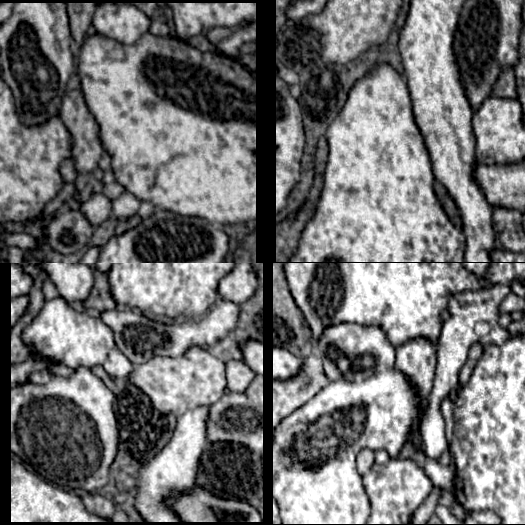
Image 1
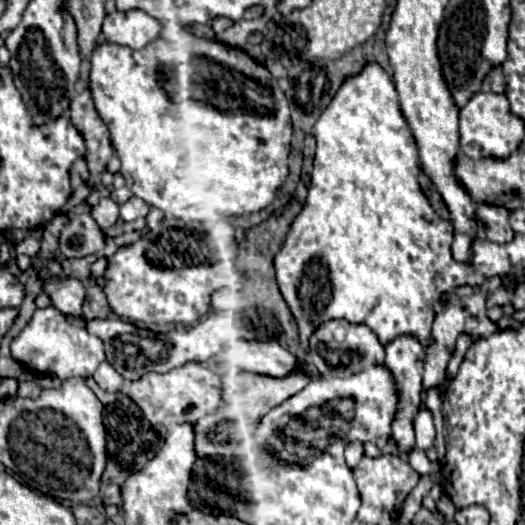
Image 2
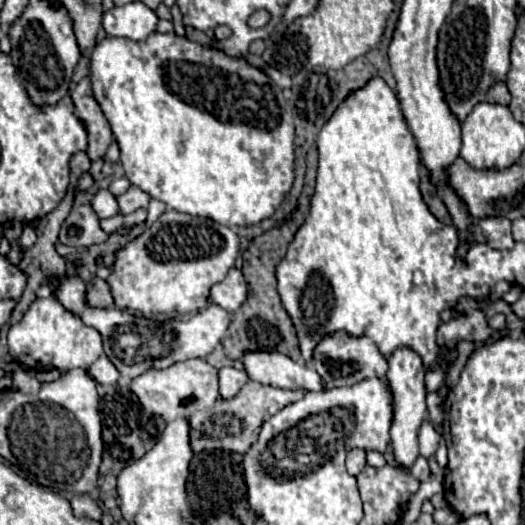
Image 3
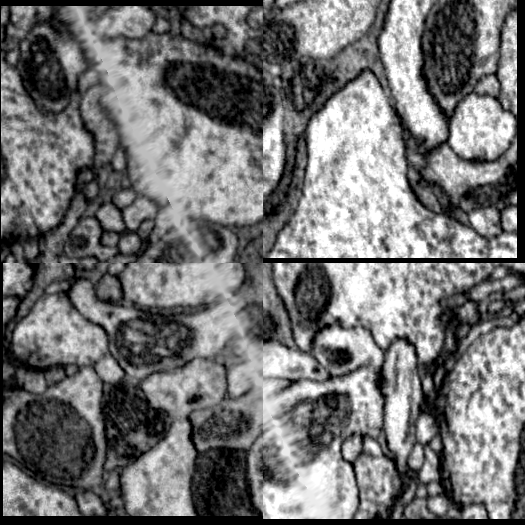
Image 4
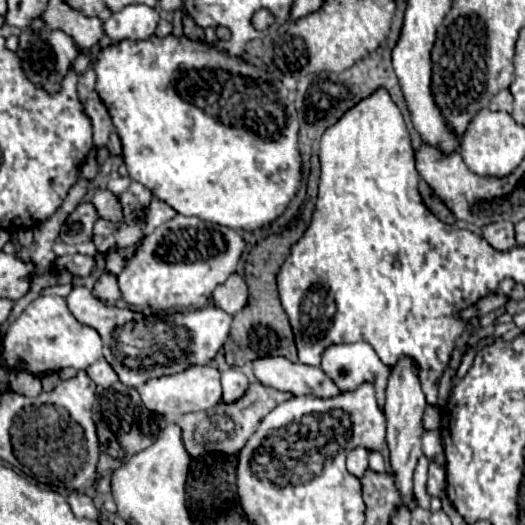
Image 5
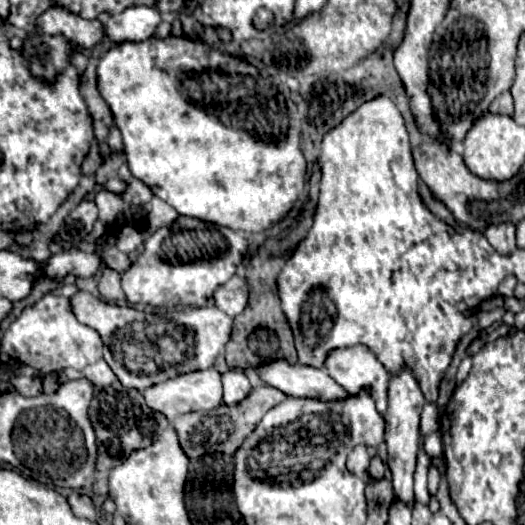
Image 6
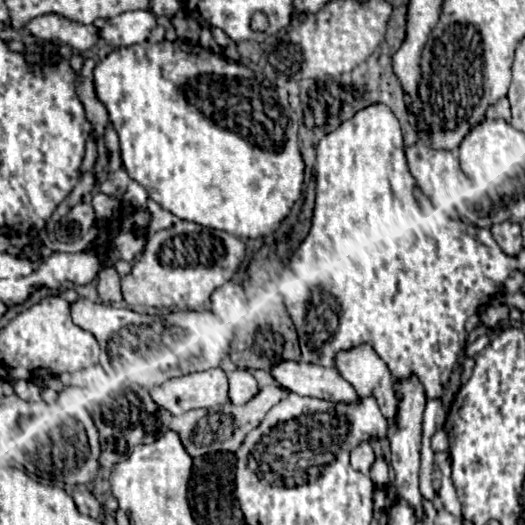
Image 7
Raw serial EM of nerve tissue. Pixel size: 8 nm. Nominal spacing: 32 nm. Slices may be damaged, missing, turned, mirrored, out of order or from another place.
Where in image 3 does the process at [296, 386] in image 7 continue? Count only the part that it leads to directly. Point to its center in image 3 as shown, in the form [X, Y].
[273, 369]

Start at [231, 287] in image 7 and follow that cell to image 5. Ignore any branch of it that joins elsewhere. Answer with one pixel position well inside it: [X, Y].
[232, 297]

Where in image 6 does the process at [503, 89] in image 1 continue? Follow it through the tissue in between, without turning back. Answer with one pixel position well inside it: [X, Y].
[505, 104]

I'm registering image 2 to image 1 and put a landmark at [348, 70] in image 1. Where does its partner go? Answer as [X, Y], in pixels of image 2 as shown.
[334, 63]

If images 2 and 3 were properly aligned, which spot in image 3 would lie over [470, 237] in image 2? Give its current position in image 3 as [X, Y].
[471, 245]

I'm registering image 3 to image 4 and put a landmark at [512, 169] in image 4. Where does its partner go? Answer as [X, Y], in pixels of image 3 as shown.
[524, 181]

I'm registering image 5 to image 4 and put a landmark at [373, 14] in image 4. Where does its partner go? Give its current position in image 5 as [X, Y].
[385, 26]

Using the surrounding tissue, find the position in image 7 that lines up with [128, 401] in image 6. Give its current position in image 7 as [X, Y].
[132, 397]

